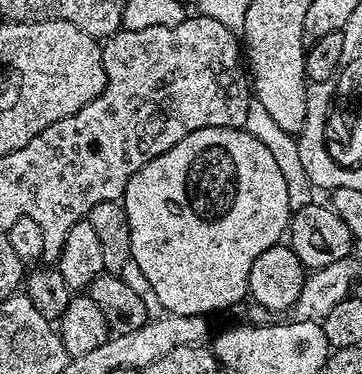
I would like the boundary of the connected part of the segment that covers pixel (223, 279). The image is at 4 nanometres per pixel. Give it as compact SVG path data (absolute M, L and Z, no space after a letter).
M203 127L197 131L191 131L178 145L166 149L158 157L154 157L150 162L144 163L134 177L128 179L128 184L122 196L122 206L126 217L130 221L130 245L132 246L132 259L138 263L147 280L150 281L151 288L158 293L158 300L164 306L165 312L169 315L202 315L211 316L211 311L224 311L227 307L232 307L240 298L248 295L248 278L250 277L250 265L254 265L254 260L261 253L266 253L266 249L277 246L285 238L292 210L286 197L286 181L282 173L278 170L278 165L249 131L239 127Z

